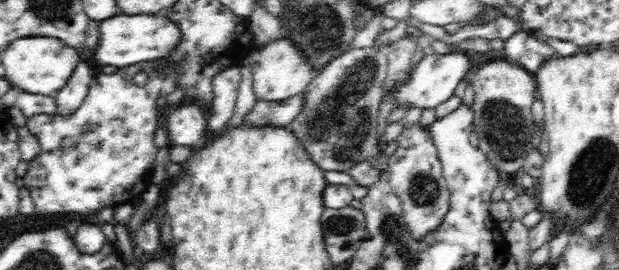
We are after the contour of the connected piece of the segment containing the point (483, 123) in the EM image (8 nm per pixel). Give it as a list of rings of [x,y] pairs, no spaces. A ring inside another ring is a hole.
[[[509,60],[488,61],[480,68],[476,68],[474,72],[470,70],[466,74],[465,81],[472,84],[474,91],[473,114],[474,114],[474,132],[476,132],[479,140],[477,146],[489,159],[490,162],[500,171],[508,173],[521,172],[526,157],[533,152],[532,146],[533,136],[533,120],[531,107],[535,101],[534,91],[537,90],[537,84],[534,74],[528,72],[520,65],[509,62]]]

